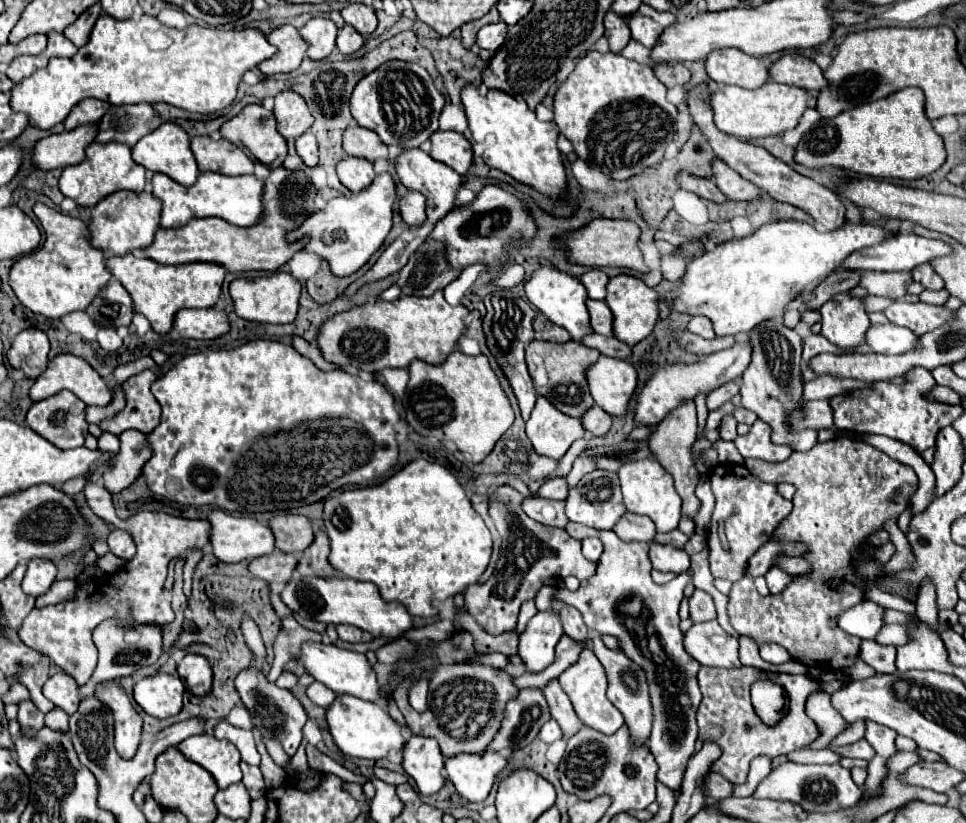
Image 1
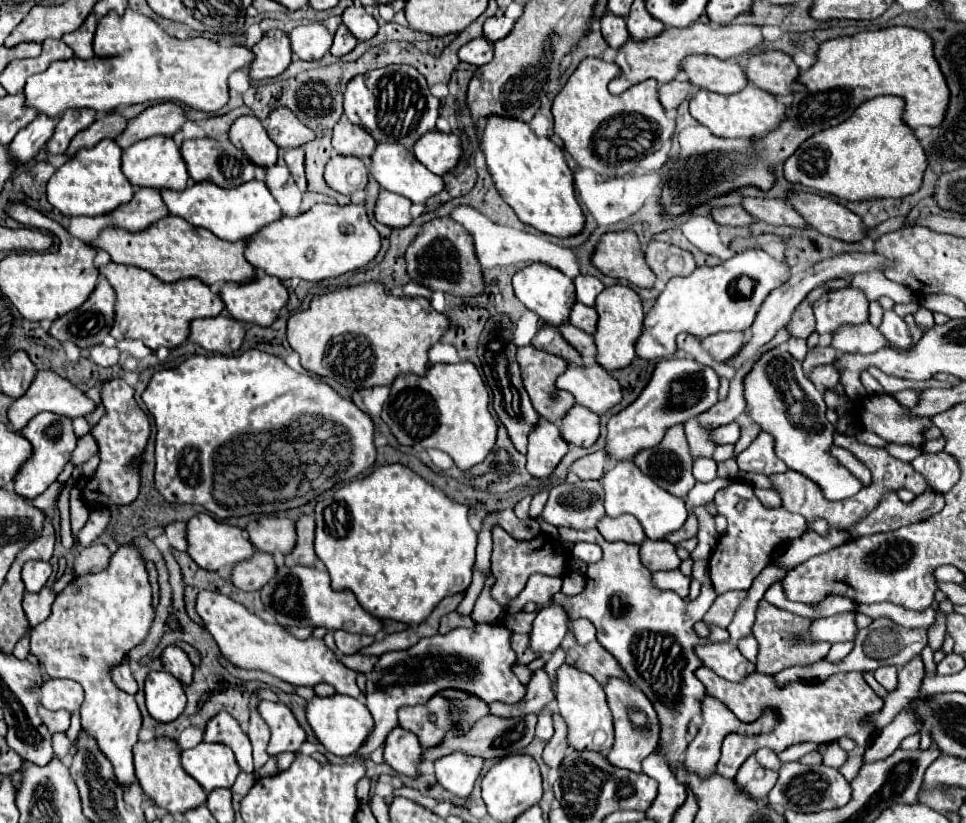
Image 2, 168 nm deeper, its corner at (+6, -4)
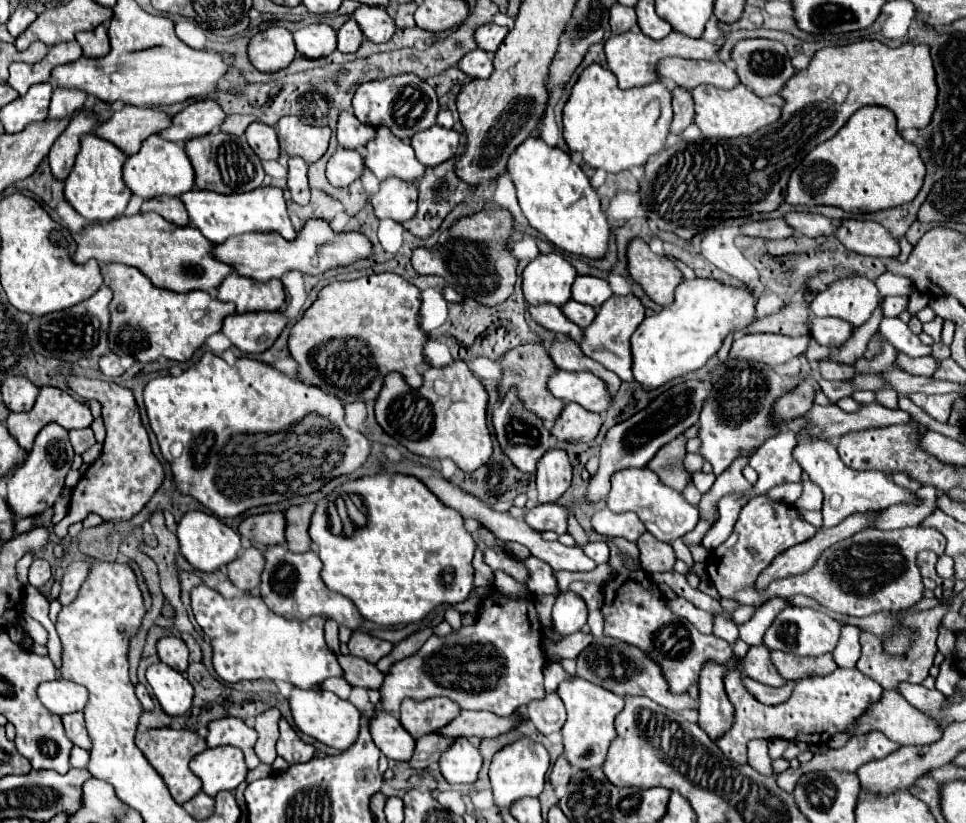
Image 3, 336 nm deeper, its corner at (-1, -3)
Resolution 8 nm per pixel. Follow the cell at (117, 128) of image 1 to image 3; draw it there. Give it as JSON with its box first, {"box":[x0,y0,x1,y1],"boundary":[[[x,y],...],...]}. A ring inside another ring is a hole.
{"box":[160,101,226,141],"boundary":[[[198,101],[188,105],[182,113],[174,117],[174,127],[162,131],[160,137],[168,141],[188,141],[200,135],[212,133],[226,121],[226,113],[216,101]]]}

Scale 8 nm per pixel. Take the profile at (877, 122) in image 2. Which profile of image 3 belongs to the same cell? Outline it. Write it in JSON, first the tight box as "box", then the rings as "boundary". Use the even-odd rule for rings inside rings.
{"box":[786,107,924,213],"boundary":[[[866,107],[826,143],[812,149],[790,175],[786,203],[794,207],[830,205],[846,213],[876,213],[910,203],[924,181],[924,163],[918,149],[904,141],[896,129],[896,119],[888,109]]]}

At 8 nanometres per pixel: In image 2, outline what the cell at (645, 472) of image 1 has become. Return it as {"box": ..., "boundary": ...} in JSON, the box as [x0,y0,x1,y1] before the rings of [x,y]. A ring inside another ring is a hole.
{"box":[603,460,687,540],"boundary":[[[623,460],[617,462],[613,468],[609,468],[603,476],[603,488],[605,488],[605,512],[607,516],[621,516],[621,514],[633,514],[647,538],[651,540],[663,540],[667,534],[679,530],[683,522],[687,520],[687,510],[685,510],[685,500],[675,498],[673,494],[667,494],[667,490],[659,488],[651,478],[647,478],[635,462]]]}

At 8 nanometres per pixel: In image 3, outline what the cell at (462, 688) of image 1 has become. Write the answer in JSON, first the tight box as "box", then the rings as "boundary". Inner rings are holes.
{"box":[400,697,460,739],"boundary":[[[432,697],[432,699],[424,699],[424,701],[404,699],[402,705],[400,705],[400,723],[402,723],[402,727],[416,739],[416,737],[434,733],[436,729],[448,725],[458,713],[460,713],[458,705],[454,705],[454,701],[446,701],[444,697]]]}

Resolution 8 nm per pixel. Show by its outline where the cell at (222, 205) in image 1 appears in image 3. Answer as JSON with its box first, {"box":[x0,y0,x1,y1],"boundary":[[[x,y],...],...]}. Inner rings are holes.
{"box":[180,187,296,243],"boundary":[[[260,187],[238,195],[218,195],[218,193],[206,193],[198,189],[198,191],[184,193],[180,199],[184,201],[190,213],[190,223],[198,227],[200,233],[212,243],[222,243],[228,237],[240,233],[278,233],[286,241],[296,239],[296,231],[290,223],[282,189],[278,187]]]}

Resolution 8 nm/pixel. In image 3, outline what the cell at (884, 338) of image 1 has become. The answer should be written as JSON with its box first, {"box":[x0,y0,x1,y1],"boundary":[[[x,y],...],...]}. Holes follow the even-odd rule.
{"box":[806,315,852,347],"boundary":[[[810,315],[806,327],[812,339],[826,347],[842,347],[852,335],[852,325],[846,325],[846,321],[838,321],[834,317]]]}

